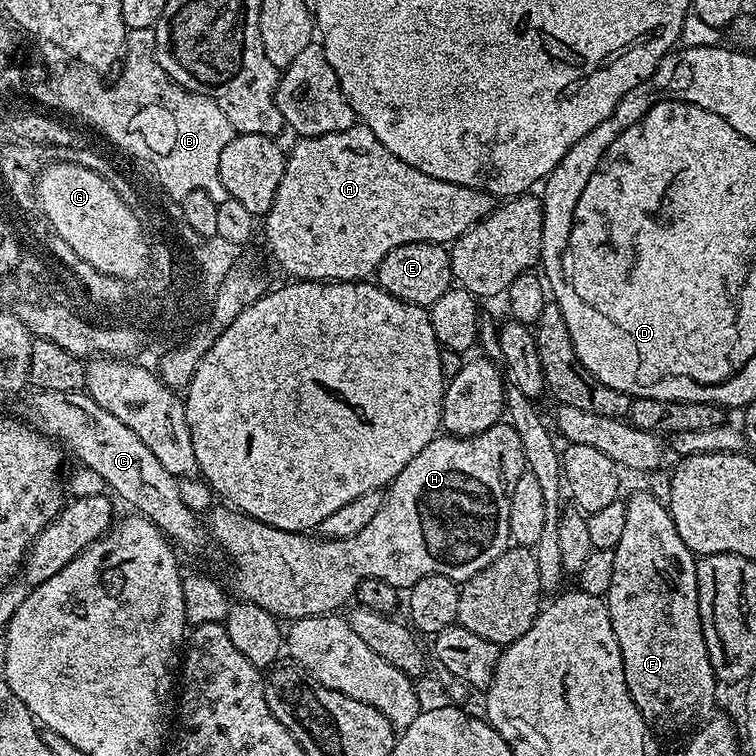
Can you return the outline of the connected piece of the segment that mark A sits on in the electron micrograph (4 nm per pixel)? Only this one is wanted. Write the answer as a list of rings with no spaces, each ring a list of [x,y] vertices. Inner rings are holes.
[[[354,123],[346,130],[334,134],[322,134],[321,136],[305,136],[295,141],[292,152],[287,153],[284,161],[284,173],[282,182],[278,182],[278,194],[274,194],[274,206],[270,206],[267,216],[262,220],[262,232],[264,228],[264,244],[272,255],[272,260],[285,272],[285,277],[296,280],[362,280],[367,281],[377,271],[379,264],[390,250],[402,246],[404,243],[434,243],[443,246],[451,245],[466,230],[470,230],[482,218],[492,213],[494,198],[489,192],[483,192],[477,188],[458,186],[450,182],[442,182],[438,178],[430,178],[430,174],[422,174],[422,170],[414,170],[414,166],[406,166],[402,158],[390,154],[378,138],[374,138],[374,130],[370,130],[362,123]]]

